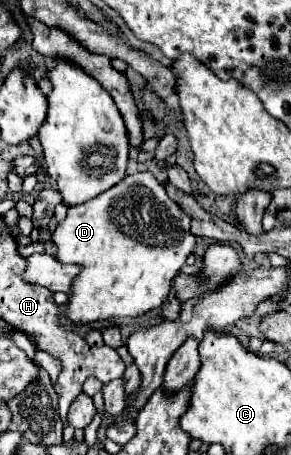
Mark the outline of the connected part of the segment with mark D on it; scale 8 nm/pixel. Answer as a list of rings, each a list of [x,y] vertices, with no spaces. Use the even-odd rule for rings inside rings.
[[[138,171],[134,175],[126,175],[120,183],[100,193],[92,201],[70,207],[66,219],[54,229],[52,243],[56,245],[56,257],[62,263],[82,265],[82,273],[72,283],[66,315],[74,323],[90,323],[112,317],[138,317],[166,303],[172,279],[196,247],[196,237],[190,231],[190,217],[180,209],[176,201],[168,197],[164,185],[158,183],[150,171]]]

